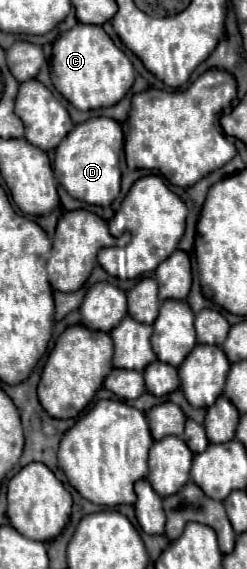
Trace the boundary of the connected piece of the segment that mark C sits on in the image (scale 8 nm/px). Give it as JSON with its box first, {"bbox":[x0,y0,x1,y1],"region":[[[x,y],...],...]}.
{"bbox":[51,23,135,111],"region":[[[77,23],[53,43],[51,81],[55,89],[79,111],[111,107],[119,103],[135,81],[135,71],[127,55],[111,41],[99,25]]]}

